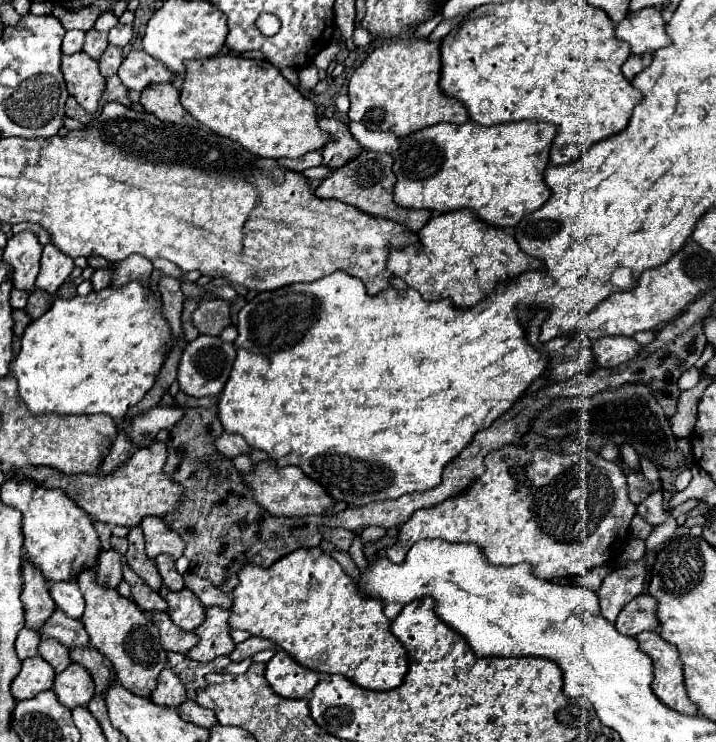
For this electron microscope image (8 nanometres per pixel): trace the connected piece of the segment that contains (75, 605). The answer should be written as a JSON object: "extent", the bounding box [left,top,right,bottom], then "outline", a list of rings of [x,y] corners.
{"extent":[51,582,85,620],"outline":[[[77,582],[51,584],[51,598],[55,600],[57,608],[61,608],[69,618],[79,620],[85,612],[85,600]]]}

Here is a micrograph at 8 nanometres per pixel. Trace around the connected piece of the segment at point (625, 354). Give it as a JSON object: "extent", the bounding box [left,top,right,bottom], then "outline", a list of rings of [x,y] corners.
{"extent":[591,336,641,366],"outline":[[[607,336],[591,344],[591,350],[595,354],[597,366],[619,366],[621,362],[633,360],[639,352],[641,346],[633,338],[625,336]]]}

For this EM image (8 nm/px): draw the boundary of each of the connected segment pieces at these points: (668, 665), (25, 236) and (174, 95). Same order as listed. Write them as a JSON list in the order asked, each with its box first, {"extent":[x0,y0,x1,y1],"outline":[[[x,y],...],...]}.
[{"extent":[635,632,699,716],"outline":[[[643,632],[635,638],[639,642],[639,648],[651,656],[653,668],[655,668],[655,678],[653,678],[653,692],[655,696],[667,704],[667,708],[687,714],[687,716],[697,716],[699,710],[695,704],[689,700],[685,686],[683,686],[683,670],[681,670],[681,660],[679,652],[675,646],[667,644],[661,640],[659,632]]]},{"extent":[3,230,43,290],"outline":[[[31,230],[15,234],[7,240],[3,260],[13,268],[13,286],[17,290],[31,290],[39,272],[43,246]]]},{"extent":[141,82,201,128],"outline":[[[171,82],[149,86],[141,94],[141,104],[145,106],[147,112],[159,116],[159,120],[165,120],[169,124],[181,124],[181,126],[191,126],[191,128],[201,126],[197,120],[191,118],[191,114],[185,108],[181,108],[179,90]]]}]

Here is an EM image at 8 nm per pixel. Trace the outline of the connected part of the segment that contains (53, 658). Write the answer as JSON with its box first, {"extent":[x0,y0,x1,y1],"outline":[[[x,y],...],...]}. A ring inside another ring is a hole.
{"extent":[39,640,71,672],"outline":[[[41,640],[39,644],[39,656],[43,656],[53,668],[55,672],[63,672],[63,668],[67,668],[71,664],[71,658],[69,658],[69,650],[65,646],[61,646],[57,640]]]}

